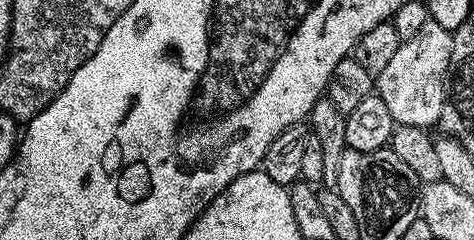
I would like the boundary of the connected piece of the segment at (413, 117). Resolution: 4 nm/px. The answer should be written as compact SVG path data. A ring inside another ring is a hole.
M428 20L416 36L401 39L391 62L384 67L384 72L376 75L376 93L384 100L388 112L392 112L397 125L430 128L433 122L434 125L441 123L453 43L451 31Z

